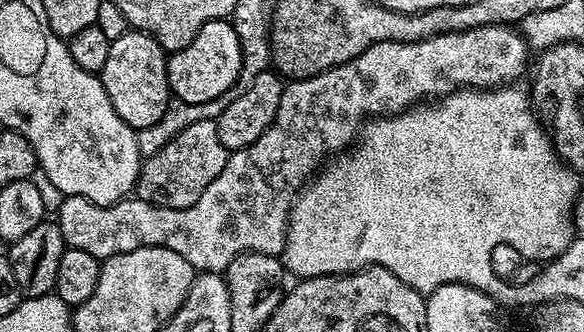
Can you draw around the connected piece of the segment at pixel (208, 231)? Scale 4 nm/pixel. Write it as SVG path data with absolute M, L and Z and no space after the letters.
M508 25L456 31L454 34L436 35L433 39L423 39L417 43L379 43L348 63L323 71L310 79L289 82L282 93L282 101L278 101L278 113L266 133L262 133L254 145L231 152L226 161L226 169L222 169L222 173L218 173L218 177L206 185L206 193L202 193L194 205L186 209L166 209L129 197L120 203L102 207L86 201L86 197L69 195L55 213L54 221L60 226L68 247L83 249L90 253L90 257L101 261L143 247L165 247L186 257L186 261L190 261L197 272L223 273L228 270L230 261L245 251L279 256L288 236L288 216L310 176L329 157L351 148L369 117L395 117L401 111L425 101L443 100L461 89L495 89L515 84L516 78L528 67L528 54L530 48L525 36Z

